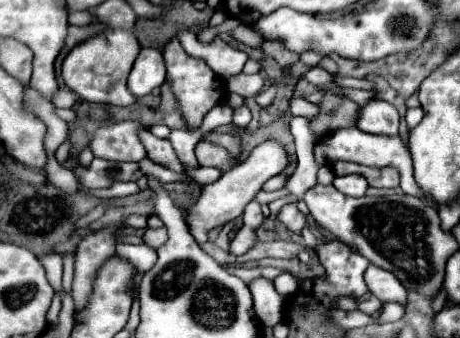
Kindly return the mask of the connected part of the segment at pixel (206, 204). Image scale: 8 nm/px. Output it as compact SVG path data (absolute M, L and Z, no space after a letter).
M265 141L265 143L257 145L245 161L241 161L235 167L231 167L229 171L221 173L221 177L215 183L201 187L201 197L187 211L187 217L185 217L185 223L191 231L191 235L195 237L195 241L199 245L203 245L209 239L209 231L213 231L215 227L223 227L223 225L231 223L233 219L241 217L245 205L257 195L257 191L261 191L263 183L267 179L271 179L273 175L279 175L287 167L287 163L289 161L287 161L287 153L285 153L283 145L277 141Z

